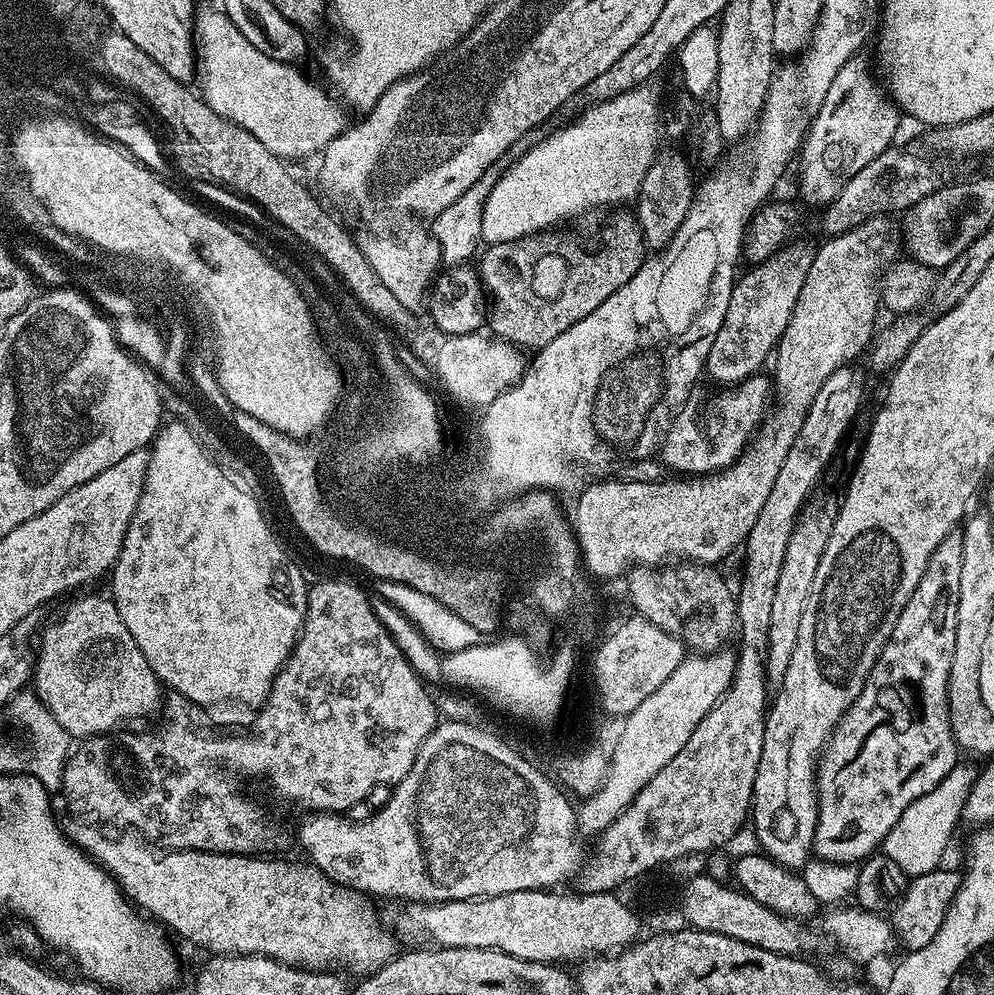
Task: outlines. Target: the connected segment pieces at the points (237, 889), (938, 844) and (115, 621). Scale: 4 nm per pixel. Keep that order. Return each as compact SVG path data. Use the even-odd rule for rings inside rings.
M84 823L88 824L67 825L68 839L115 877L137 909L155 918L165 929L173 928L190 943L201 944L205 953L269 956L295 968L313 970L349 968L360 978L378 971L398 954L397 933L380 921L372 905L375 903L365 893L333 884L311 863L287 864L284 860L264 860L268 858L256 854L200 852L197 848L165 850L135 830L120 830L115 833L117 836L104 836L105 829L99 823Z
M956 763L950 774L946 774L946 778L942 778L942 782L930 790L930 794L922 794L922 798L910 802L910 806L902 810L902 818L898 818L894 830L886 834L882 845L883 855L894 858L894 862L898 862L898 866L902 866L910 878L930 874L935 868L941 867L943 860L940 859L956 832L956 823L961 823L966 798L974 786L977 771L977 765Z
M111 595L104 596L80 596L48 629L44 632L44 637L39 637L38 651L36 652L36 662L34 665L34 691L44 705L50 710L50 714L54 714L54 718L68 731L69 737L84 736L83 738L91 738L101 734L111 733L111 728L119 729L123 720L140 720L143 716L152 716L156 711L161 711L162 696L160 700L160 691L162 685L159 678L154 674L154 670L150 666L150 662L146 658L146 654L142 654L142 650L138 650L138 642L134 642L134 634L130 634L130 630L126 630L126 622L122 622L122 614L118 614L118 606L113 602Z

